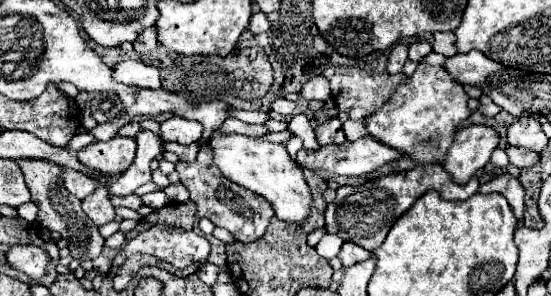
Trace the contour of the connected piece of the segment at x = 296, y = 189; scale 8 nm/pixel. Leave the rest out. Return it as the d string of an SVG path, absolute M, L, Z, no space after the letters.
M214 132L210 138L210 146L214 152L214 164L220 168L220 172L228 180L266 198L280 220L304 222L308 218L312 204L310 188L302 176L302 168L296 166L296 162L288 156L282 144L274 144L260 138L248 138L242 134Z

